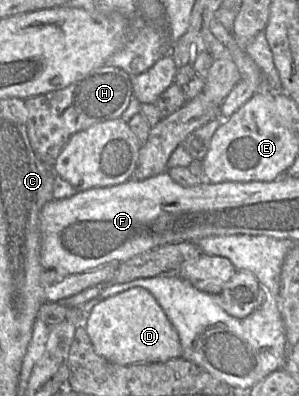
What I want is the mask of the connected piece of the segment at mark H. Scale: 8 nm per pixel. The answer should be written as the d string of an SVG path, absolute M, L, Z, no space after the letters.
M102 65L67 87L25 99L28 111L27 131L35 153L53 164L69 138L93 124L119 118L133 95L130 75L121 68Z

